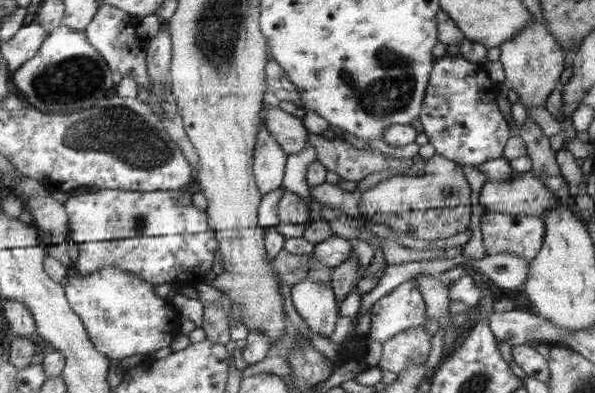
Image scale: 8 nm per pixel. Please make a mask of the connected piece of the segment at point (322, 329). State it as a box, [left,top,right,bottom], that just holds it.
[291,277,339,338]

